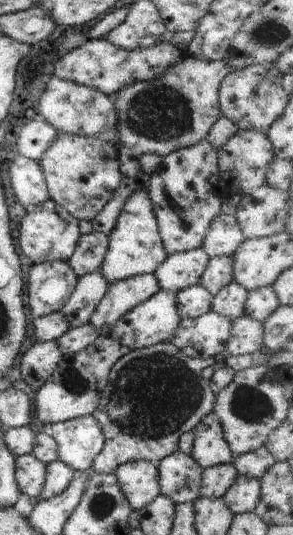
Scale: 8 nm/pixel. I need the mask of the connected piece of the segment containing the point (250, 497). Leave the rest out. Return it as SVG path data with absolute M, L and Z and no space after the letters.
M238 476L223 499L232 513L254 512L262 497L260 481L255 477Z

